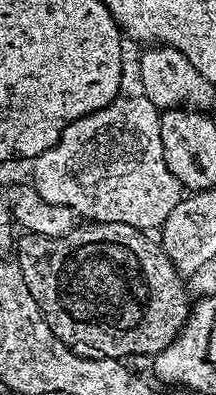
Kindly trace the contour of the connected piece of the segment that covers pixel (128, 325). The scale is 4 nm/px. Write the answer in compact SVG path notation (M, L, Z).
M89 221L74 227L71 233L63 237L25 233L16 240L17 268L21 270L31 297L35 297L47 325L55 337L59 337L59 341L74 349L88 349L110 359L120 360L124 360L125 355L155 357L167 349L167 345L171 345L187 321L191 298L185 288L186 280L176 271L160 242L156 238L149 238L153 237L126 223Z

